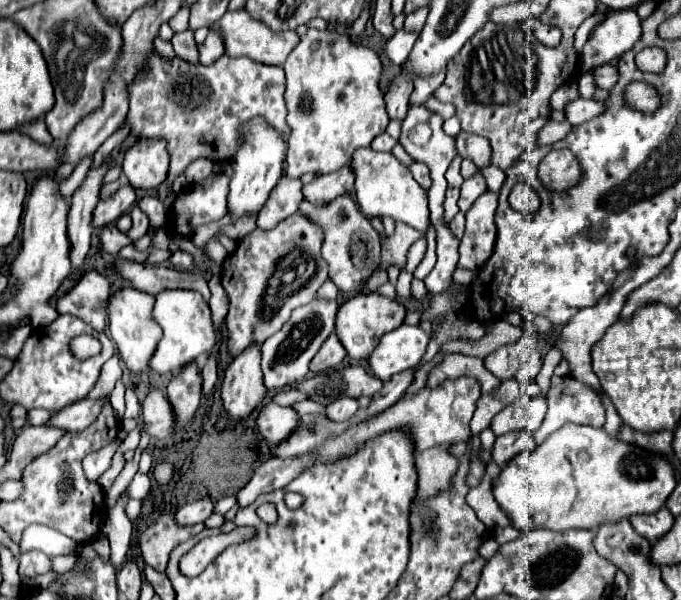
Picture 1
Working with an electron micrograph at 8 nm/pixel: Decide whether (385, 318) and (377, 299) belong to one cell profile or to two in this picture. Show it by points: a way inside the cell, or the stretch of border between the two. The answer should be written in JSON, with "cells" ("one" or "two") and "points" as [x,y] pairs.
{"cells":"one","points":[[376,321]]}

